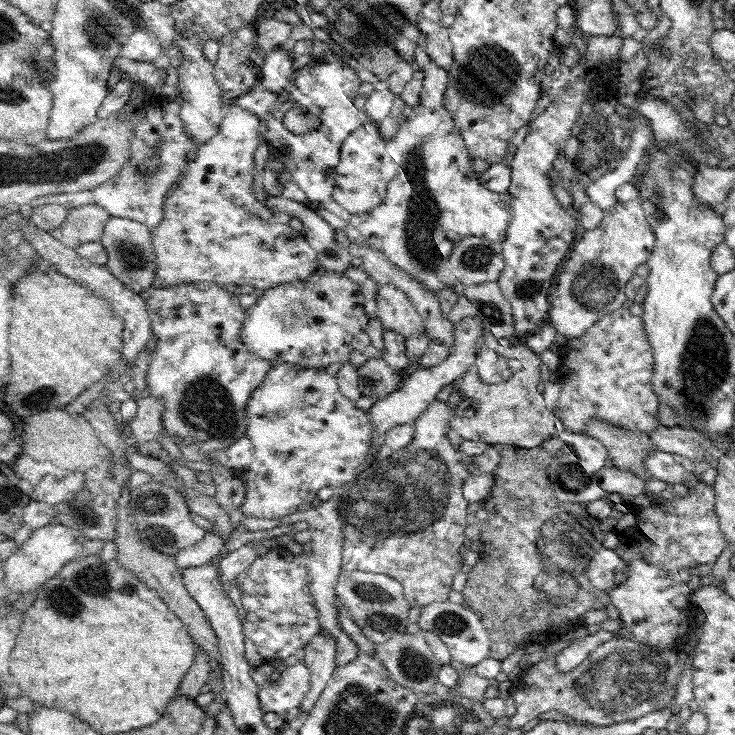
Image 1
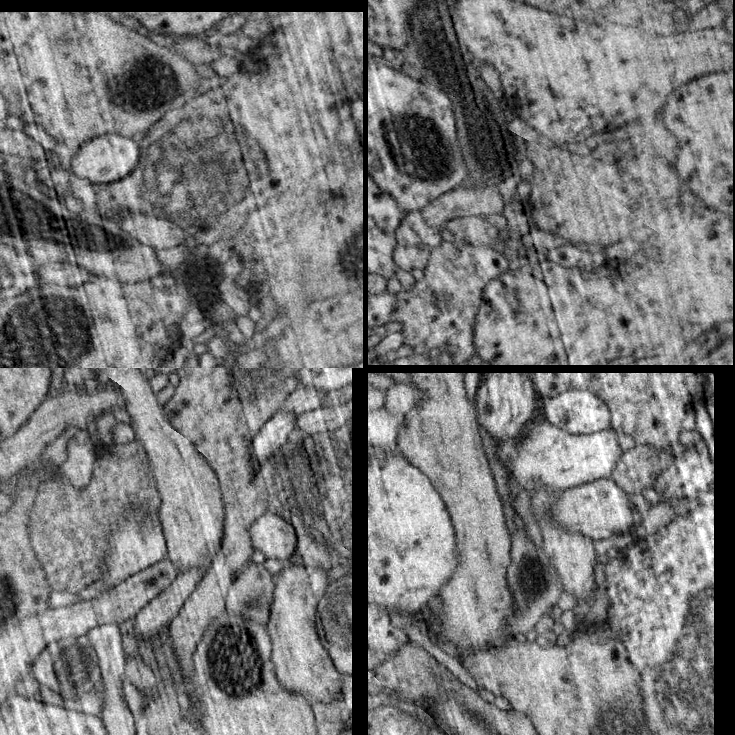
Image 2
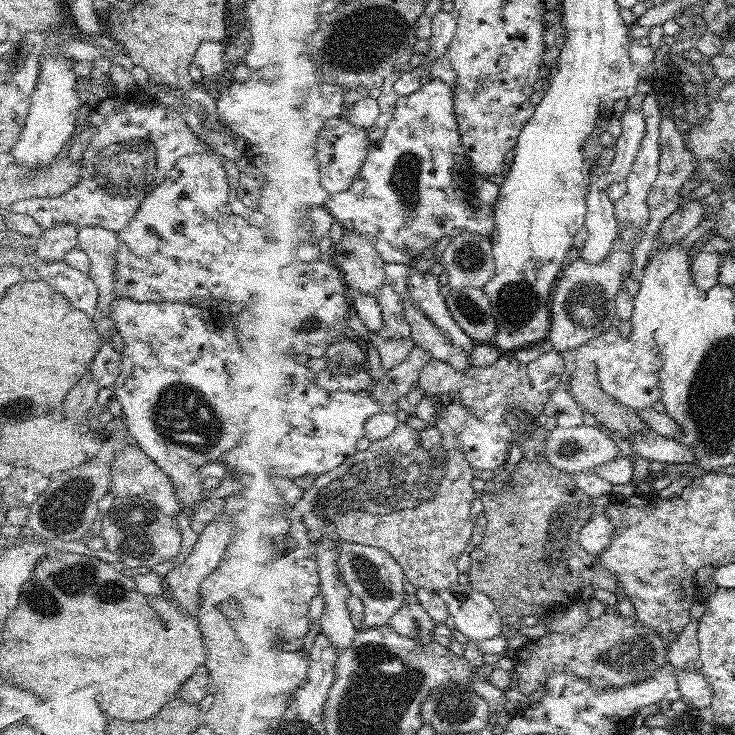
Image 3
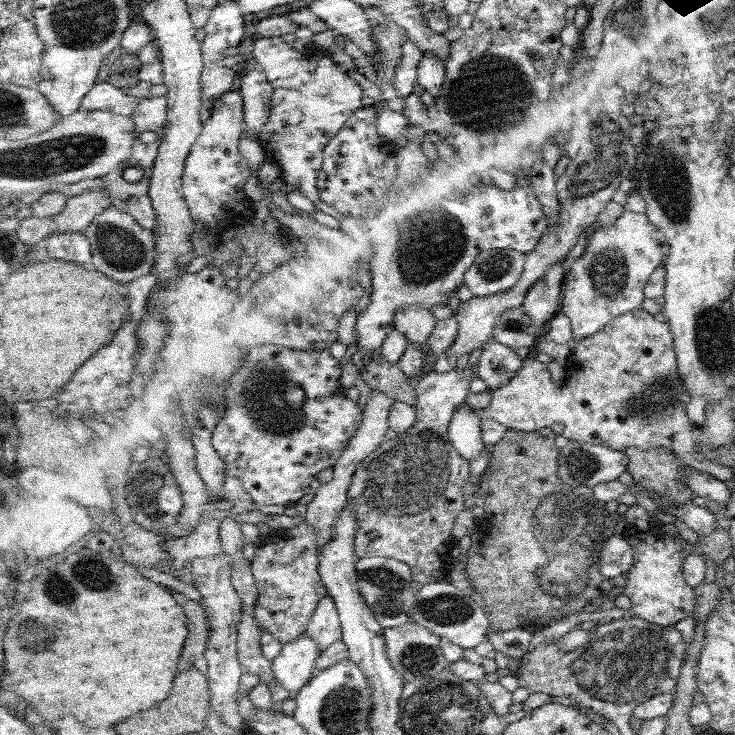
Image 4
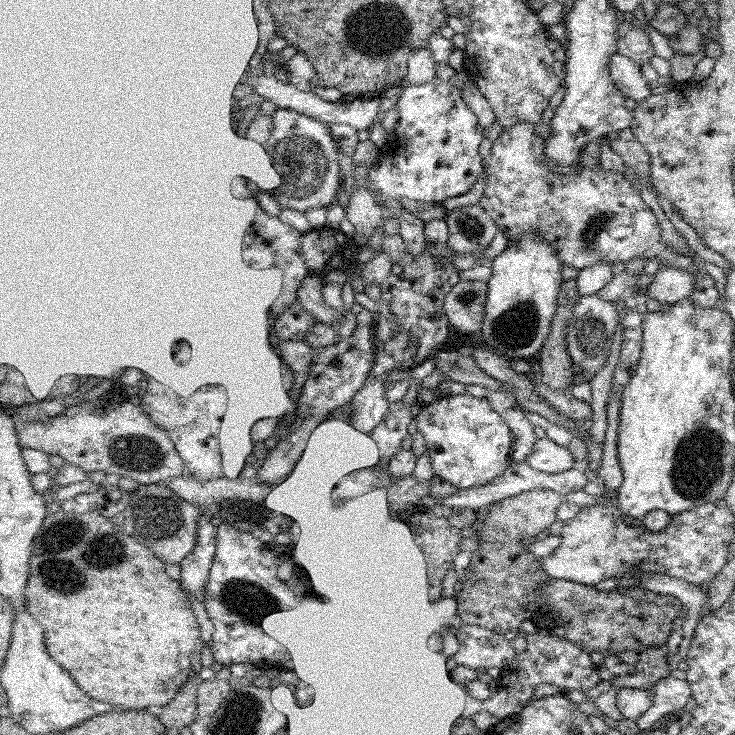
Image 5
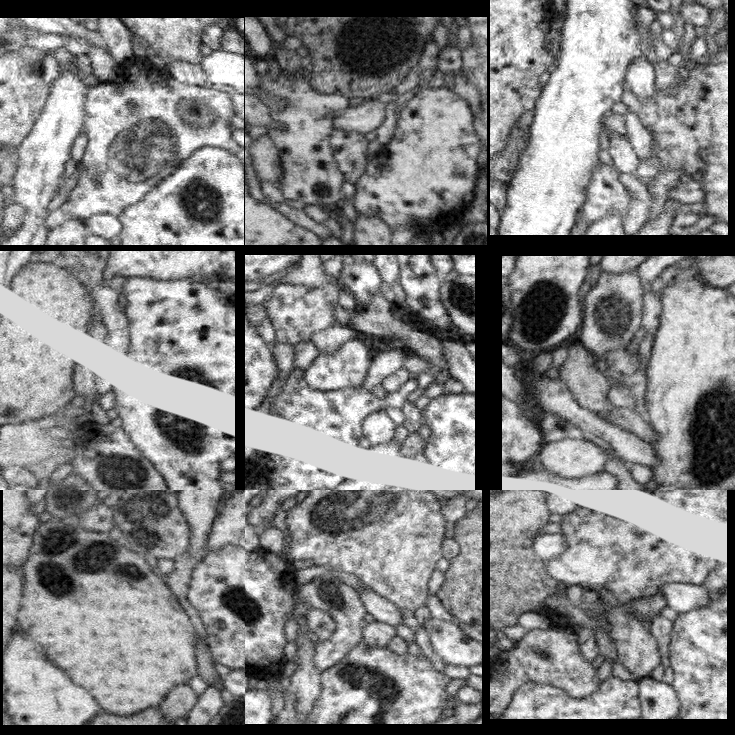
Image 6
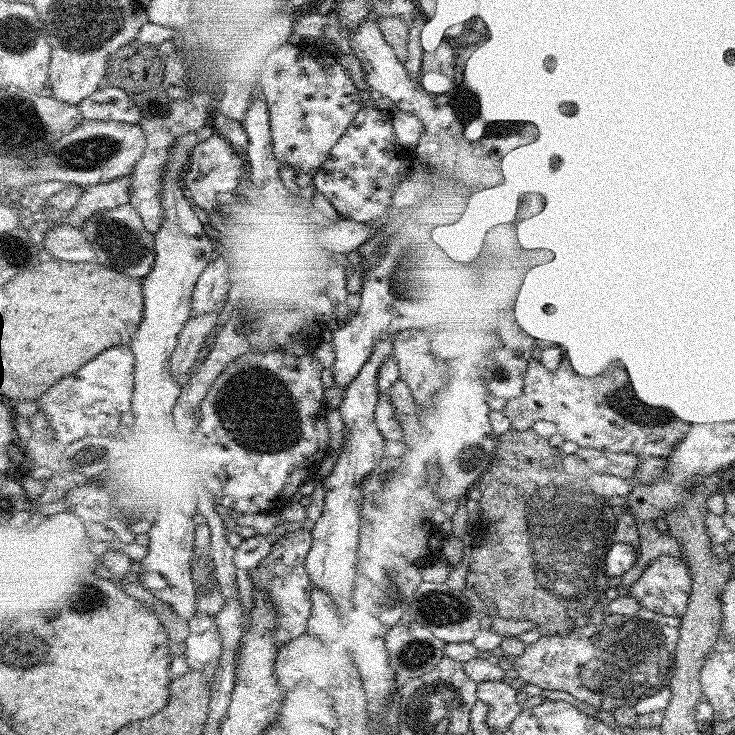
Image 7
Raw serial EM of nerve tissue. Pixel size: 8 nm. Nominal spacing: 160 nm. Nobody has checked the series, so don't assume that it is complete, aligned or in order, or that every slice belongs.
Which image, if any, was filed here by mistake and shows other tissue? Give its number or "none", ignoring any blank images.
2

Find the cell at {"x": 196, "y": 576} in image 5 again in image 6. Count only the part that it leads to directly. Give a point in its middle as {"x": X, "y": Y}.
{"x": 198, "y": 362}

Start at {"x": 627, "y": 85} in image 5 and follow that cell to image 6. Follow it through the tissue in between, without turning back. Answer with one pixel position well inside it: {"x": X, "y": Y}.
{"x": 642, "y": 77}

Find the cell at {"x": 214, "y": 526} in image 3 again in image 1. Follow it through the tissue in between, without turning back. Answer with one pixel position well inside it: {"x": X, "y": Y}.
{"x": 203, "y": 583}

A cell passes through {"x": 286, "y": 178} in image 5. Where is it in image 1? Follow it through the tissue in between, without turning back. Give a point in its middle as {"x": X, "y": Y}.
{"x": 313, "y": 158}

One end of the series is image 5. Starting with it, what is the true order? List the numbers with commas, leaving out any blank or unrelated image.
5, 6, 3, 1, 4, 7

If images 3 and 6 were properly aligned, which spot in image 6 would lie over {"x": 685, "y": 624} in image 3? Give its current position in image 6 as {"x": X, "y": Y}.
{"x": 655, "y": 643}

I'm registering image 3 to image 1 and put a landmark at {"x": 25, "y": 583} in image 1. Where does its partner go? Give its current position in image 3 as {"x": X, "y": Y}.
{"x": 4, "y": 590}

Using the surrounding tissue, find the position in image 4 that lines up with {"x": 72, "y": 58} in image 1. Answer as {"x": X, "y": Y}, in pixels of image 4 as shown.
{"x": 58, "y": 53}

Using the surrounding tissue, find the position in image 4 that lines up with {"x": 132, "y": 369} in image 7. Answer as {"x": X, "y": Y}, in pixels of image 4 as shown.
{"x": 129, "y": 365}

